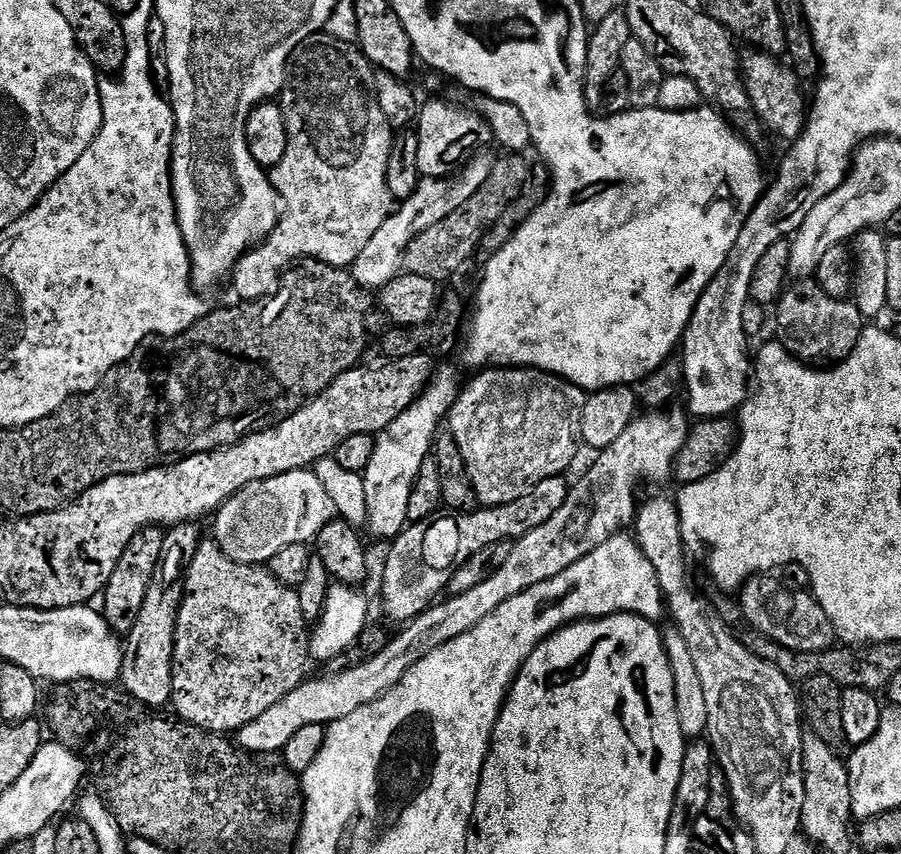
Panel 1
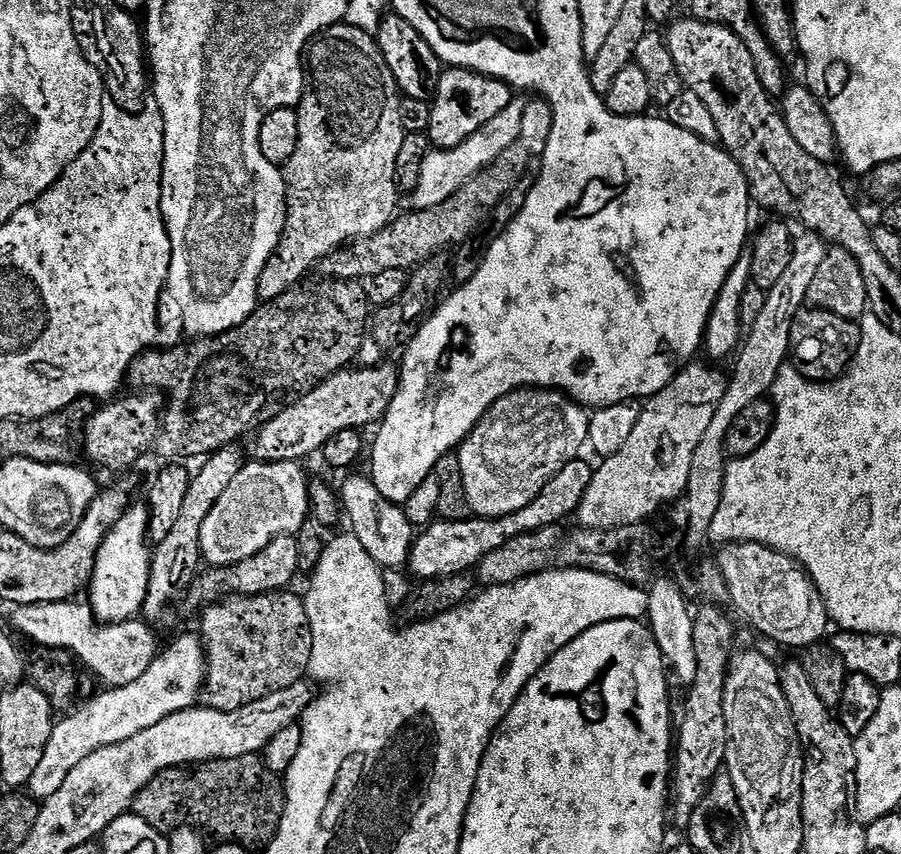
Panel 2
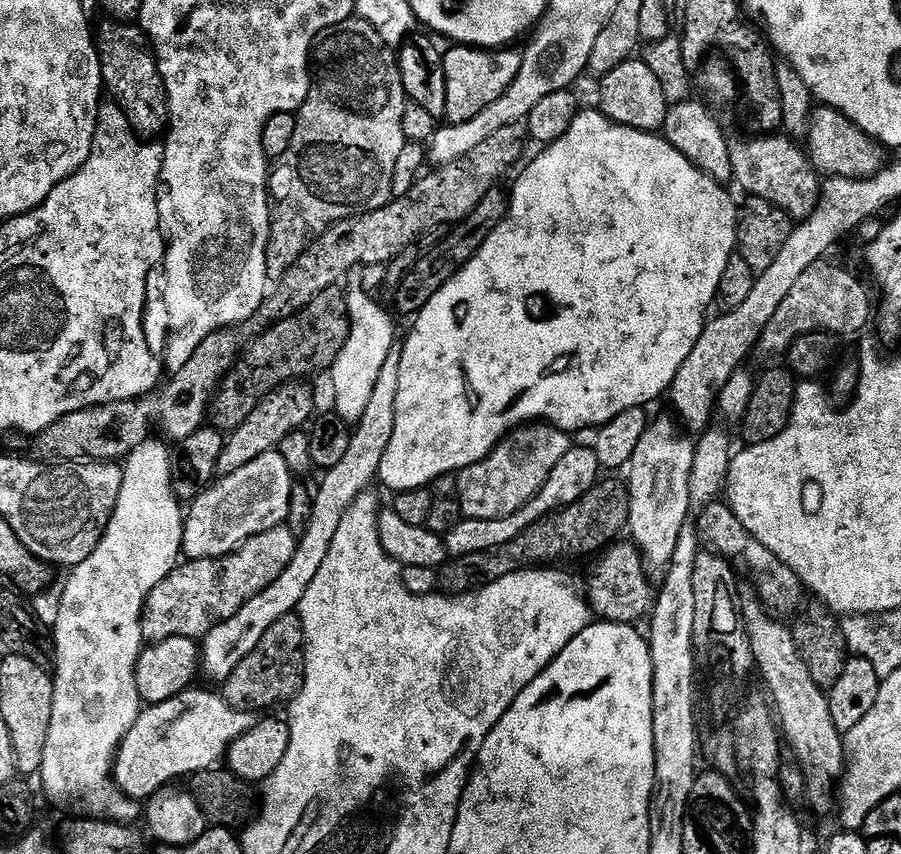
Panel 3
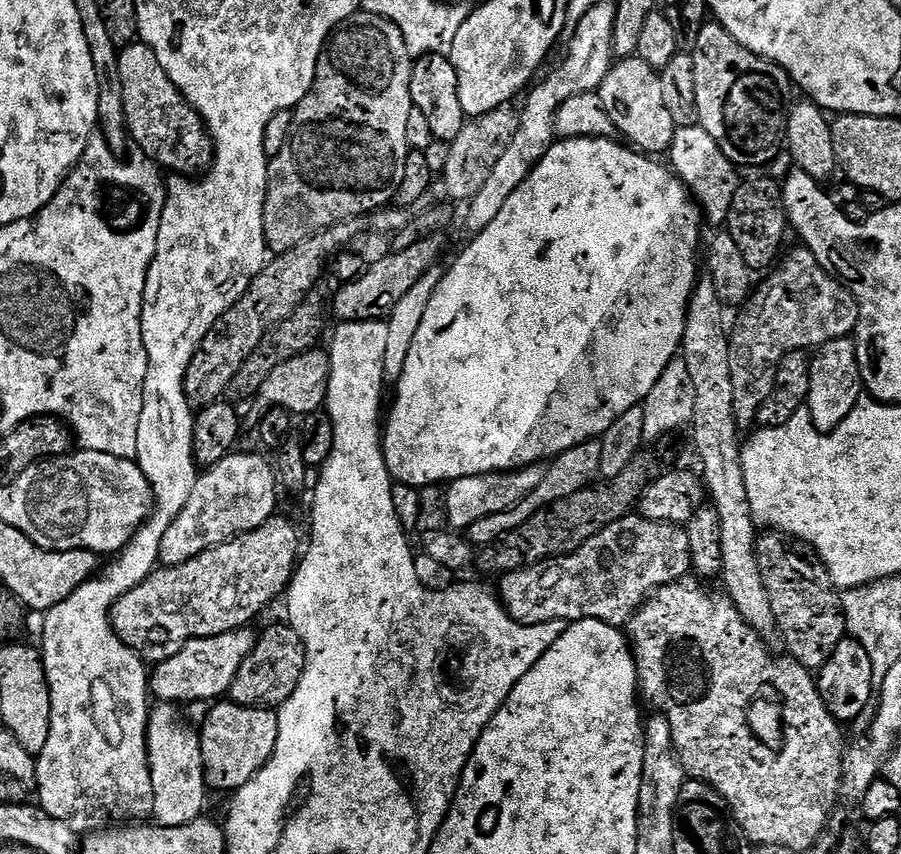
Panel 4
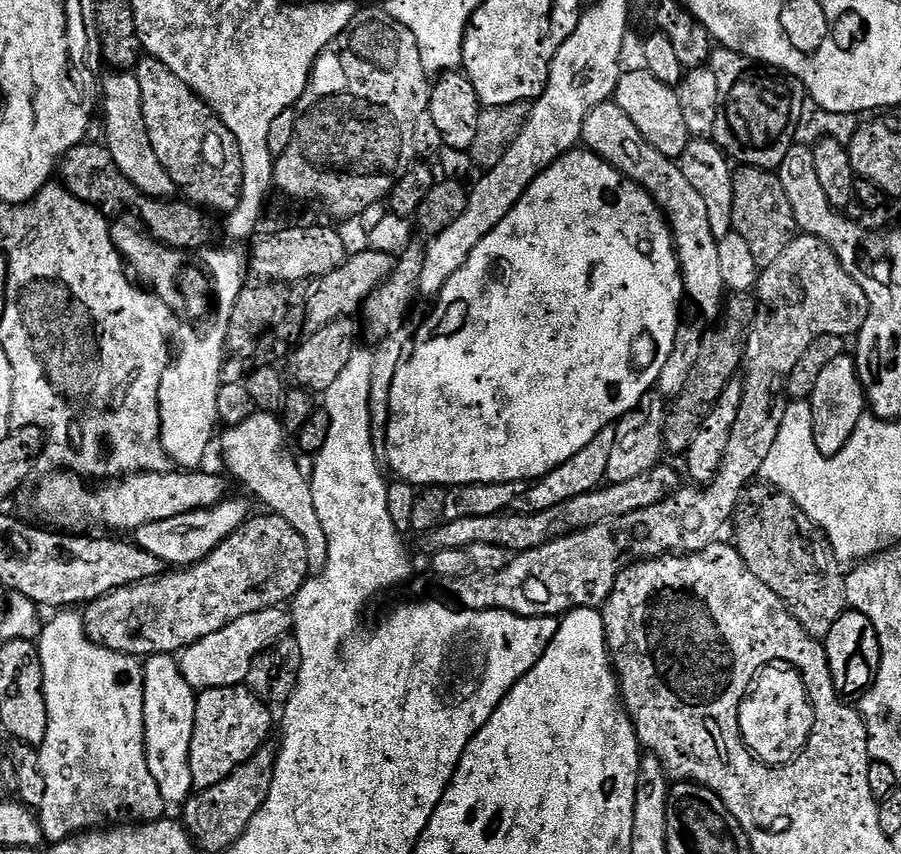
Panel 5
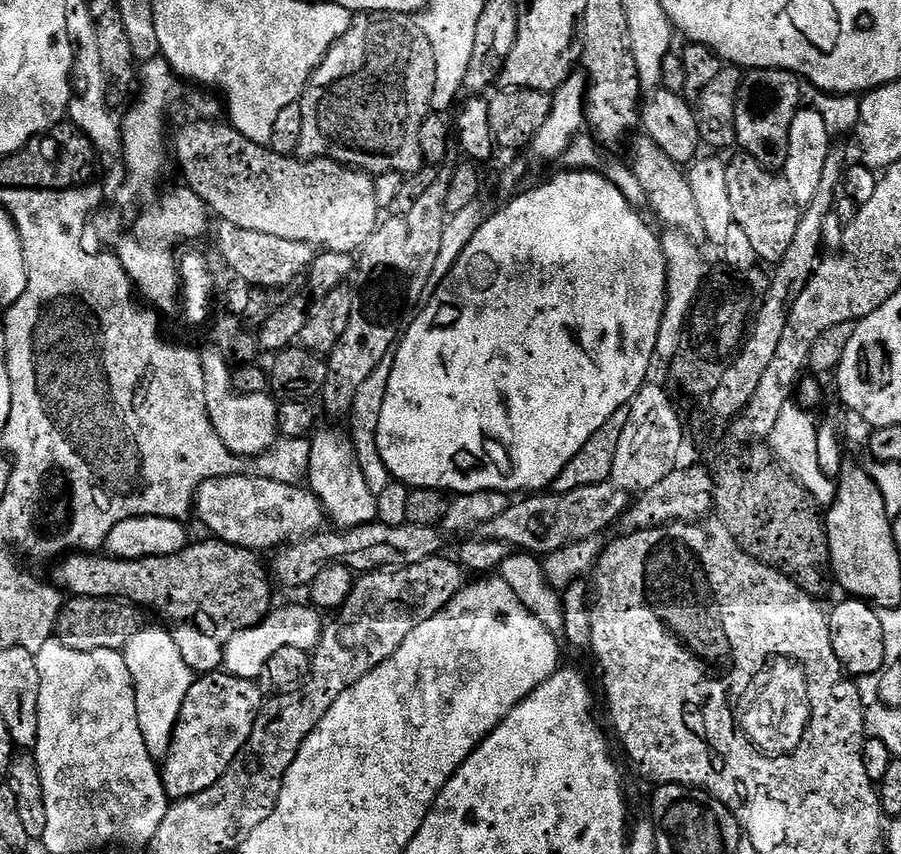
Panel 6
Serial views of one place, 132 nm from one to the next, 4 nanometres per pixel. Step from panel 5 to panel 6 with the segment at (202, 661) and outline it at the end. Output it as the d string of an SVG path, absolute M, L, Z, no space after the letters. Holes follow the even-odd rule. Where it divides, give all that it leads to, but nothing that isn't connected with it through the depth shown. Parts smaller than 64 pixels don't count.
M288 604L285 608L273 607L265 620L258 622L253 628L239 632L224 651L223 671L239 680L256 682L265 675L270 658L278 654L278 650L293 648L309 654L314 653L323 637L326 624L324 620L320 621L321 613L315 607L305 604Z

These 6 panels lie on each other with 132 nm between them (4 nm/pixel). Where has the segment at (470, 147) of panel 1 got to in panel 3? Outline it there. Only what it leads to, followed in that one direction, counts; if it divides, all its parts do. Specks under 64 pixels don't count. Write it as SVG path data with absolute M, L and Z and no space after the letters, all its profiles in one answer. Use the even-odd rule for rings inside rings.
M452 46L449 49L449 52L443 53L444 73L446 74L446 110L444 116L447 123L450 124L470 122L470 118L474 118L474 114L486 110L486 106L490 106L490 102L498 102L498 98L502 98L502 94L506 94L506 90L512 85L514 78L518 78L518 70L522 70L524 53L512 46L495 50L469 48L467 46Z

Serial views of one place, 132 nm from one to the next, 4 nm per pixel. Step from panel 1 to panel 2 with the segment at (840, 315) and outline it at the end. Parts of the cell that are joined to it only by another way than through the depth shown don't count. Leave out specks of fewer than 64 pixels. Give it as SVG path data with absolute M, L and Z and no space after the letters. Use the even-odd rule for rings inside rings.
M805 306L797 312L790 330L790 352L795 368L807 380L831 382L844 375L860 345L860 325L824 308Z

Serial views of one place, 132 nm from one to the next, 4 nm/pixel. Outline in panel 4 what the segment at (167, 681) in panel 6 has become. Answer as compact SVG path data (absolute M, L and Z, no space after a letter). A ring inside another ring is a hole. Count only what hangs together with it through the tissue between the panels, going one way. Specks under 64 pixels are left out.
M156 702L148 714L148 765L154 782L152 816L162 826L186 826L201 819L206 793L200 737L176 708L172 702Z

